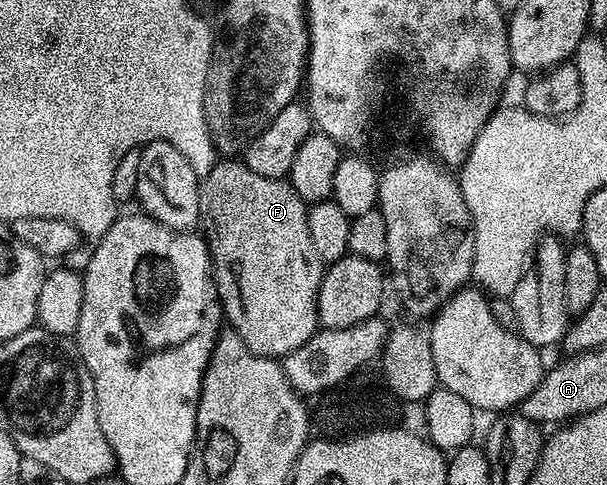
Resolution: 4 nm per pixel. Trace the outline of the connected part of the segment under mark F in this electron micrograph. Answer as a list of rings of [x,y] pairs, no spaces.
[[[224,158],[212,167],[208,176],[203,177],[200,185],[200,219],[203,235],[208,241],[208,253],[212,256],[212,271],[216,273],[216,289],[220,295],[220,306],[227,323],[228,320],[232,323],[229,324],[231,331],[237,332],[242,342],[246,342],[248,349],[259,356],[283,358],[289,356],[294,350],[298,350],[302,342],[306,342],[318,331],[316,318],[318,290],[326,267],[318,258],[318,253],[314,251],[314,242],[310,242],[308,208],[304,199],[293,190],[287,179],[262,178],[262,174],[254,174],[254,170],[247,168],[239,159]]]

